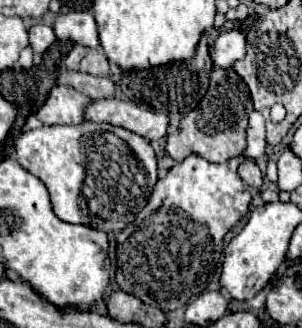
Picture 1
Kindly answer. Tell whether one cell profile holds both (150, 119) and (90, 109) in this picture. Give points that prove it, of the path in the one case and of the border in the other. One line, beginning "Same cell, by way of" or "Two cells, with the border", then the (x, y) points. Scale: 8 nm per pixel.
Same cell, by way of (133, 111)

